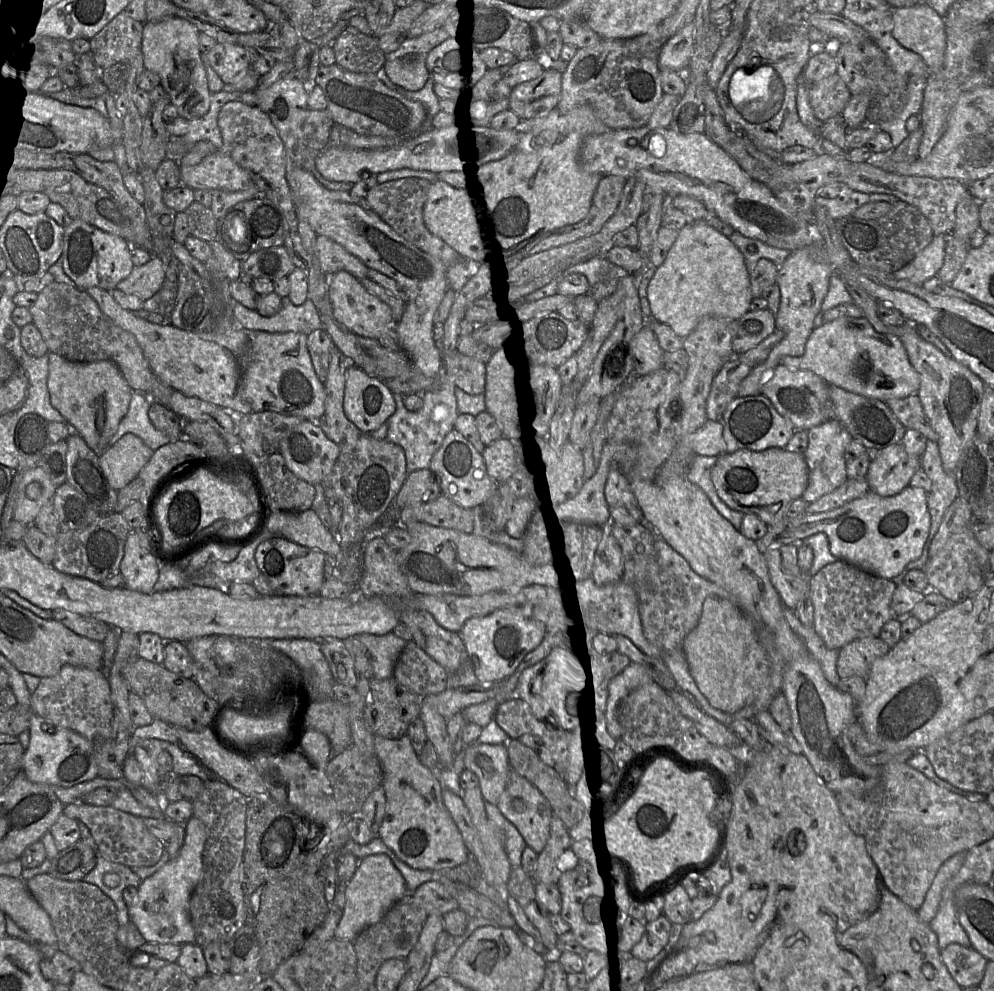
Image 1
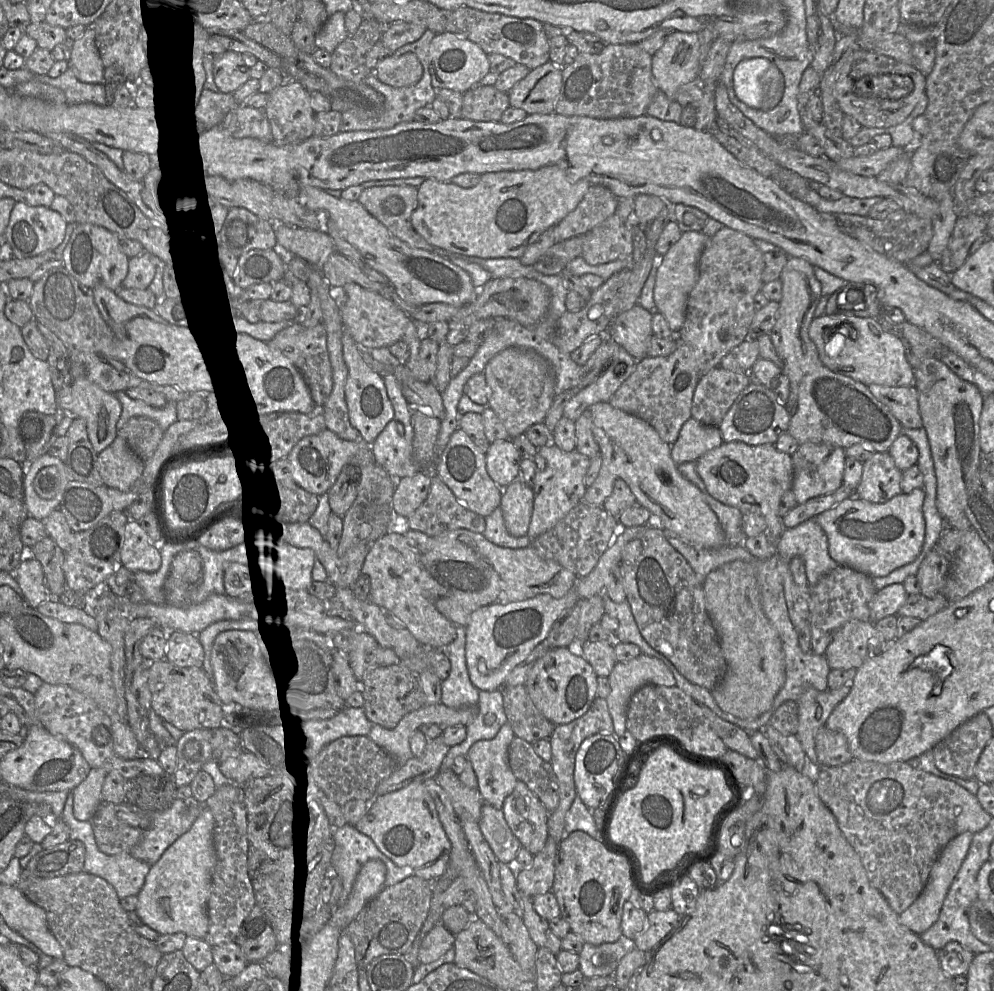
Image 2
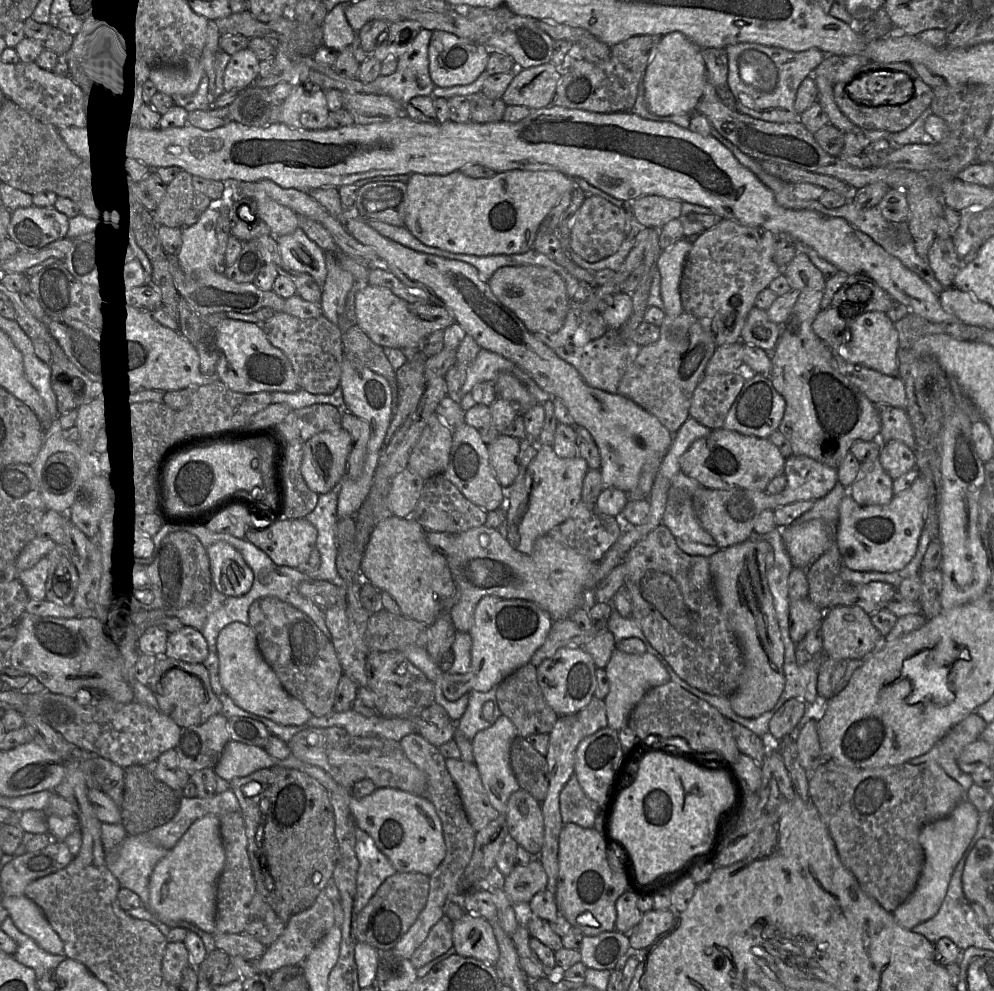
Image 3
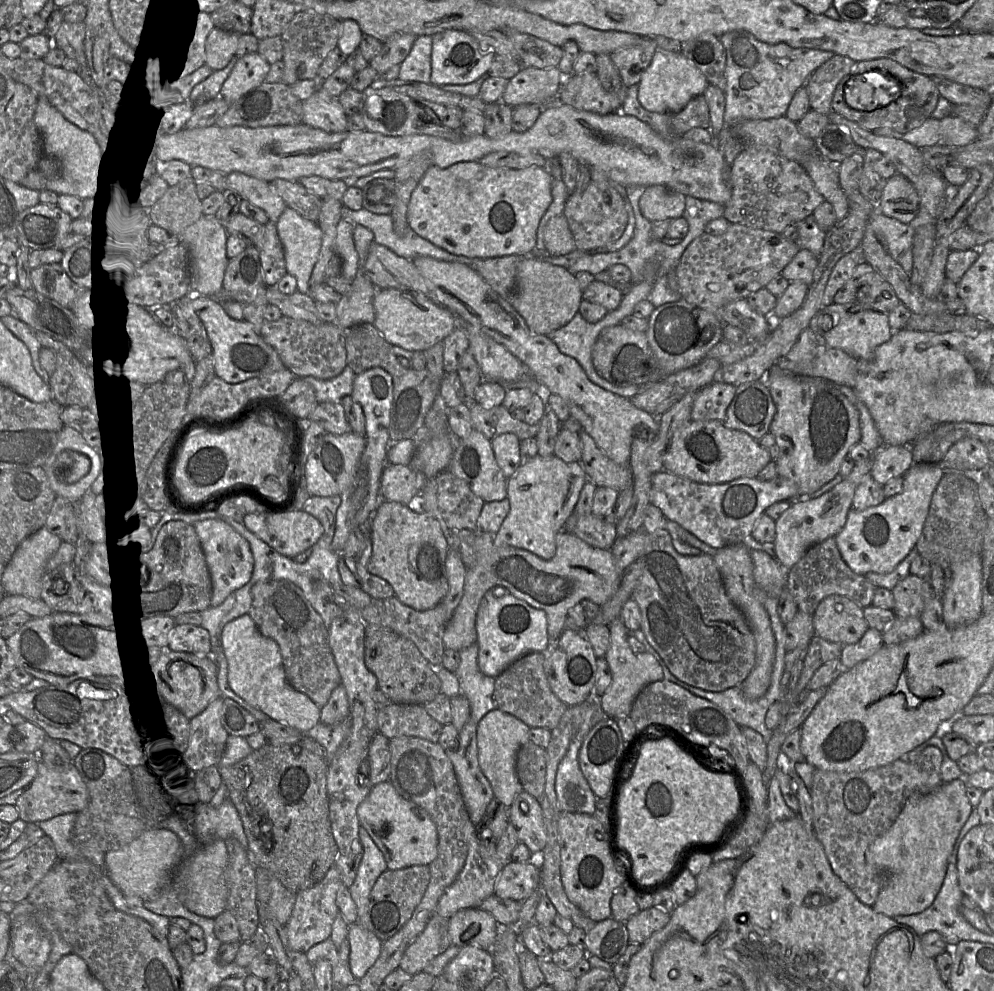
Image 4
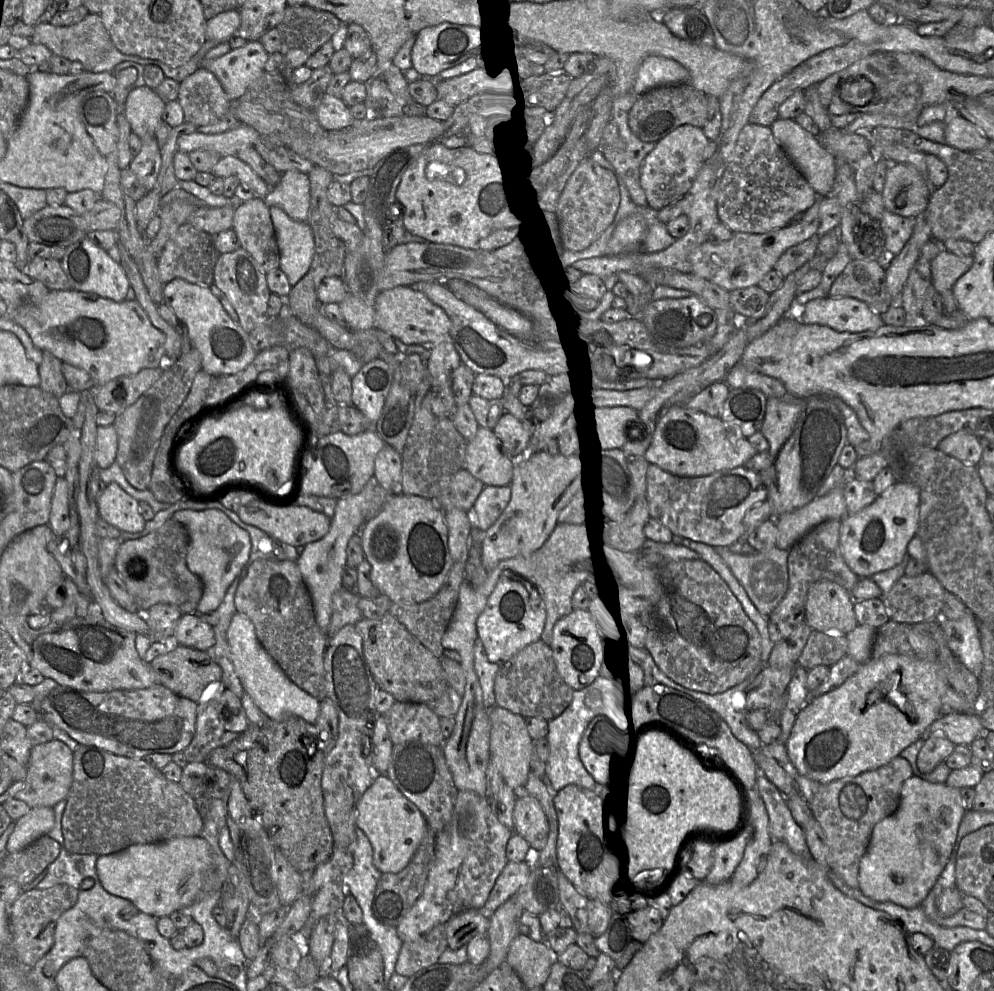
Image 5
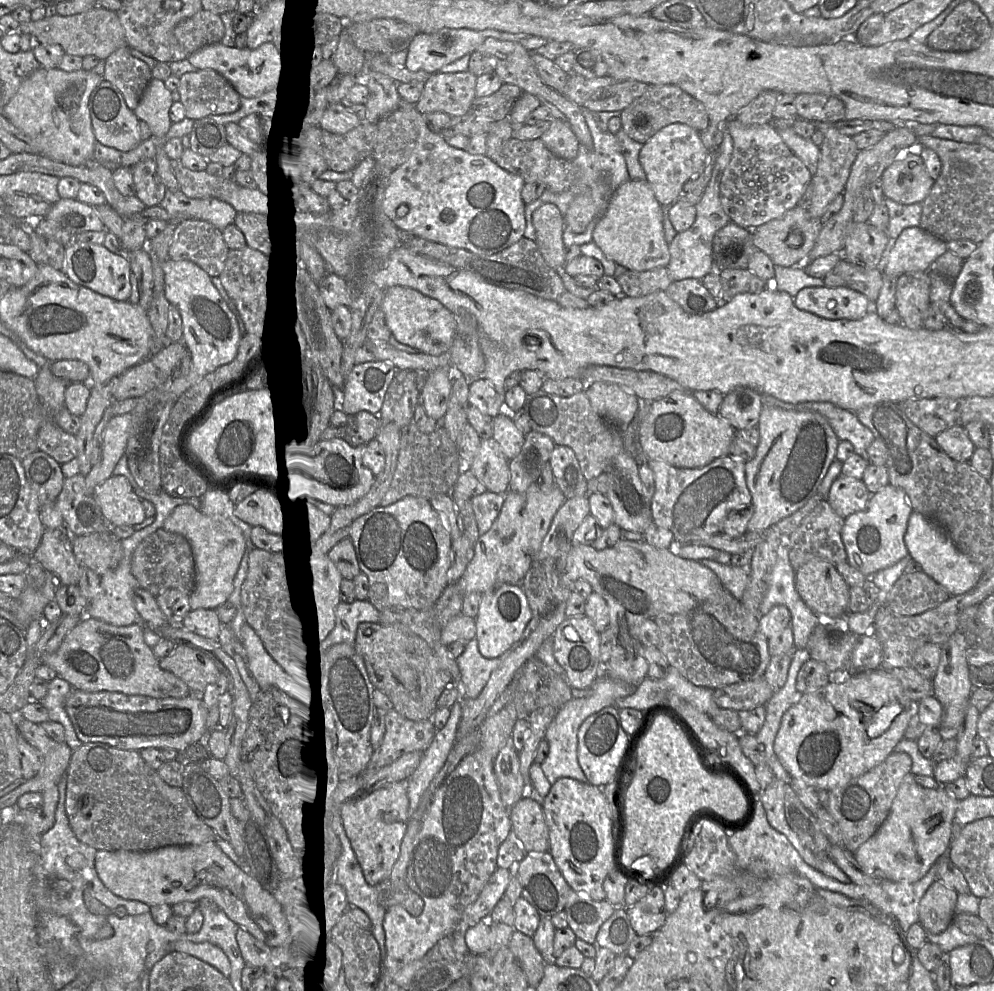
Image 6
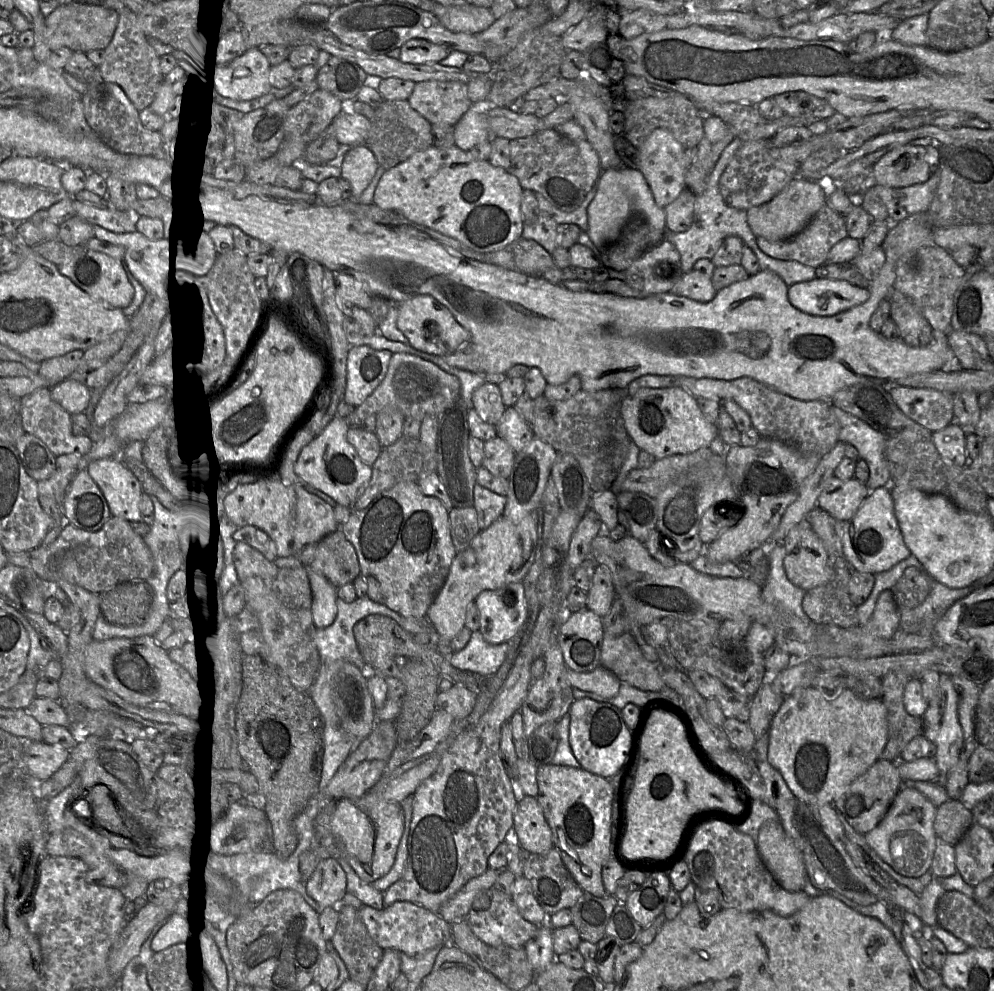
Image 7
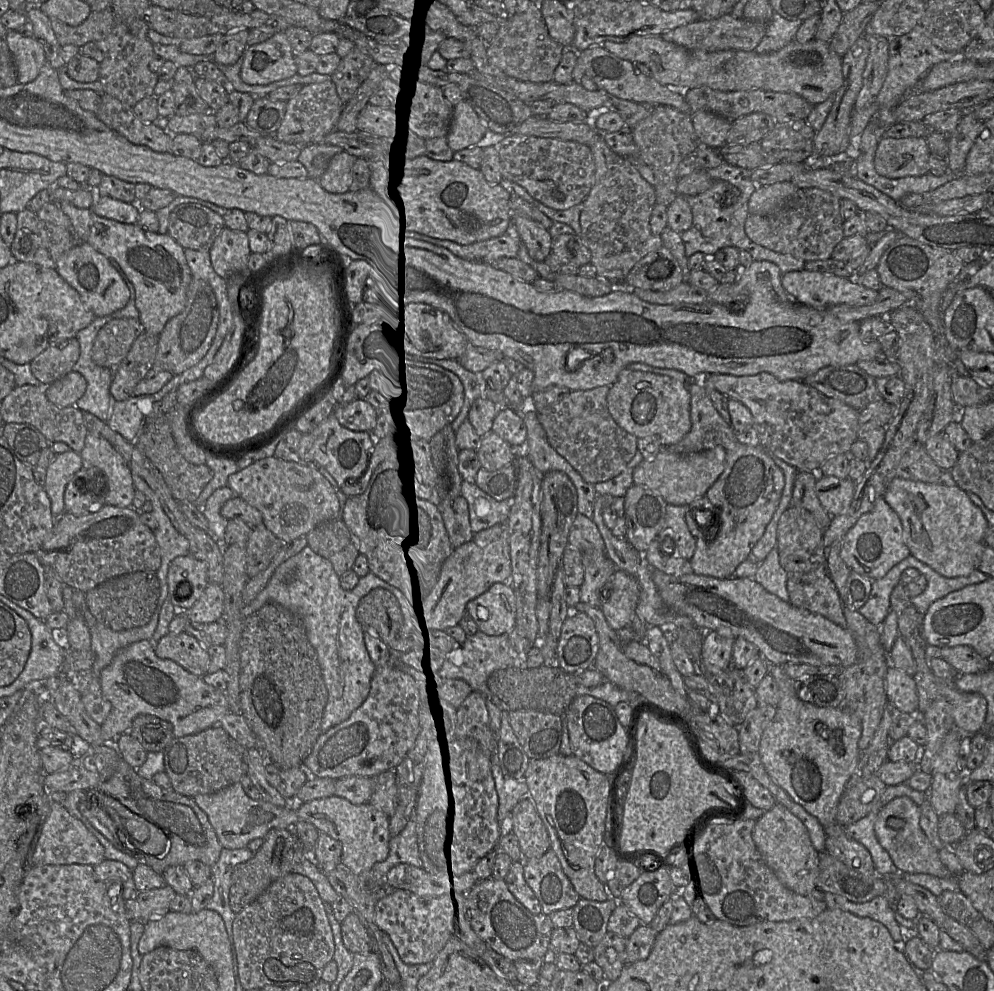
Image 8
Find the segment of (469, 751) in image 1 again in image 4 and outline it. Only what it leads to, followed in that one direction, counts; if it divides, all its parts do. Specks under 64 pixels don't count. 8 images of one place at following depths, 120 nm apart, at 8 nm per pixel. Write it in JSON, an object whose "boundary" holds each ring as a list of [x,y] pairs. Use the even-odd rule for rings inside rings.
{"boundary":[[[498,709],[489,711],[476,726],[478,762],[489,781],[494,797],[509,809],[524,789],[516,773],[516,757],[522,745],[529,742],[529,727],[512,715]]]}

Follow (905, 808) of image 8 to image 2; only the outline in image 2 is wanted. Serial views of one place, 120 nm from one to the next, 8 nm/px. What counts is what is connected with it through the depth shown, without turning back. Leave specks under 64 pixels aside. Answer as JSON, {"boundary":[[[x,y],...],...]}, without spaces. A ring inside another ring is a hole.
{"boundary":[[[964,832],[949,841],[934,863],[922,893],[904,912],[899,914],[900,923],[913,933],[920,935],[937,921],[949,888],[968,853],[973,835],[971,832]]]}

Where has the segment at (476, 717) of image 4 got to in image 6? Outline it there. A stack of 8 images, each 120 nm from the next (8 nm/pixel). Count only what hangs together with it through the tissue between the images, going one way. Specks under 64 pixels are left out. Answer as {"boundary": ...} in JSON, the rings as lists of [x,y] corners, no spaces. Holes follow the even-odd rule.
{"boundary":[[[474,637],[465,647],[464,652],[456,659],[460,671],[462,697],[475,699],[486,686],[491,674],[508,656],[508,652],[500,658],[484,658],[478,649]]]}

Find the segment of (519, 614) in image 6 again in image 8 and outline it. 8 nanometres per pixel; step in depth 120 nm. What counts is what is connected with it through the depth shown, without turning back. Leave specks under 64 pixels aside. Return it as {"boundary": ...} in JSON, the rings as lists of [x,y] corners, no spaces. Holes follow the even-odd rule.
{"boundary":[[[509,582],[493,584],[487,591],[471,600],[467,612],[488,635],[510,633],[516,626],[517,598]]]}

